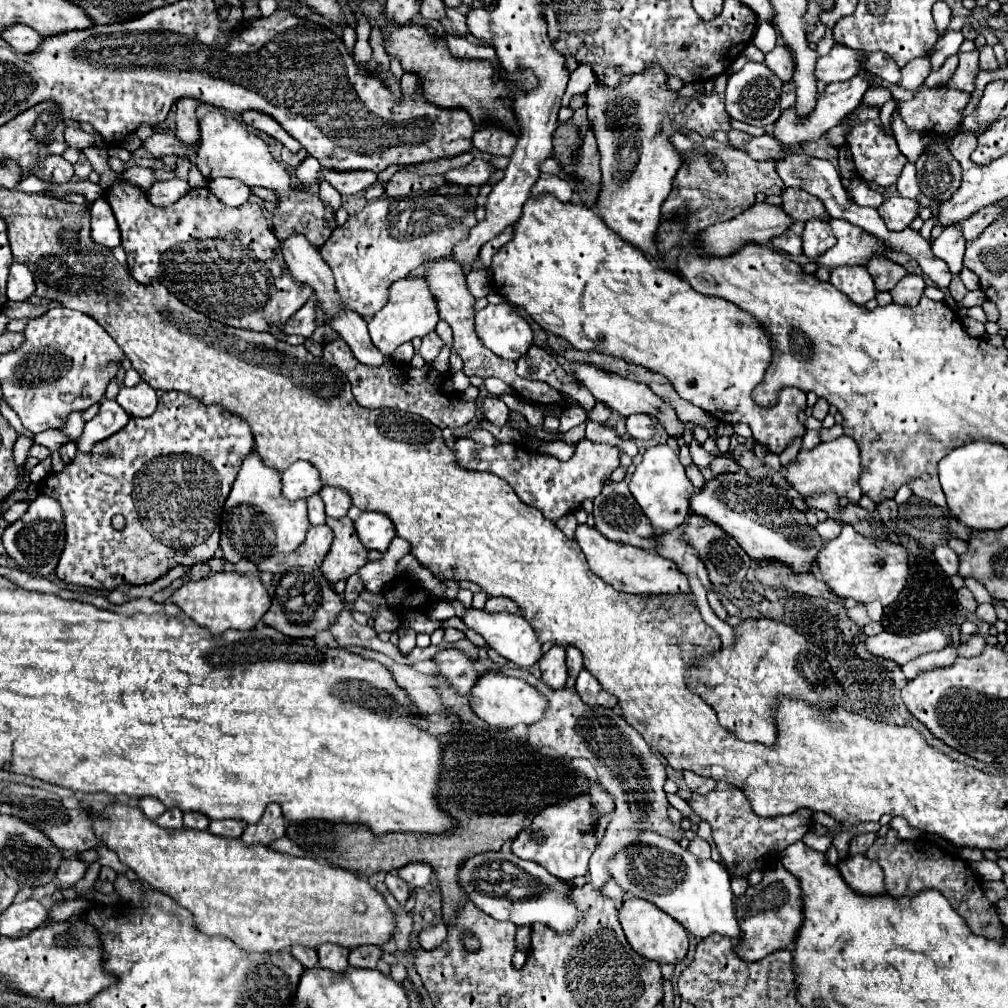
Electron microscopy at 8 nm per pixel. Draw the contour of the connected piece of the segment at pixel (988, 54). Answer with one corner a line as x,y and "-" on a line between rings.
985,45
979,51
979,55
981,55
981,69
983,71
995,71
995,69
999,69
999,61
997,61
997,57
995,57
995,53
993,53
993,49
989,45

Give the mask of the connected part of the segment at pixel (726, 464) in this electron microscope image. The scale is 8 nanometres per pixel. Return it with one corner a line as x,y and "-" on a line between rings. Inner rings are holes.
717,457
711,463
711,471
715,475
721,475
721,473
737,473
739,471
739,465
733,459
729,459
729,457

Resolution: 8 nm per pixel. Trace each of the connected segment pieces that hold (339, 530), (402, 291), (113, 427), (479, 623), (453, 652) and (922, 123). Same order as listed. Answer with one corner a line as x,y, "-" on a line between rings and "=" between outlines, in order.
349,517
327,519
327,525
335,533
335,541
321,563
325,579
335,585
341,579
357,573
367,563
367,549
357,537
355,525
=
421,275
403,277
391,285
387,305
369,319
369,333
371,339
375,339
375,347
383,355
391,355
397,345
435,331
437,321
437,305
427,281
=
103,399
99,413
91,421
85,423
81,437
75,441
77,451
89,453
95,443
99,443
99,441
111,437
113,433
117,433
119,429
123,429
127,425
127,421
129,421
129,415
125,413
125,409
121,409
121,405
117,401
=
469,609
465,611
465,617
463,617
463,623
481,633
487,641
487,645
491,649
495,649
499,655
503,655
505,659
513,661
515,665
519,667
533,667
541,657
543,657
543,651
541,651
541,641
537,637
537,633
533,631
533,627
529,623
525,623
525,619
521,619
521,615
511,615
511,613
487,613
487,611
477,611
477,609
=
443,649
433,657
433,661
437,663
439,677
445,677
459,695
469,695
479,677
475,663
469,657
461,655
457,649
=
921,85
915,89
913,101
899,103
899,115
911,129
931,135
949,135
961,125
969,99
971,95
959,89
945,85
931,89

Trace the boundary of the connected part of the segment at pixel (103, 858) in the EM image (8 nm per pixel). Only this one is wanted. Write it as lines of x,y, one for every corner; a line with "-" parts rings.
99,847
97,849
97,853
99,853
99,863
101,865
105,865
105,867
111,867
113,871
117,871
117,873
125,873
127,871
127,865
125,863
121,863
119,861
119,857
111,851
111,849
107,849
107,847

